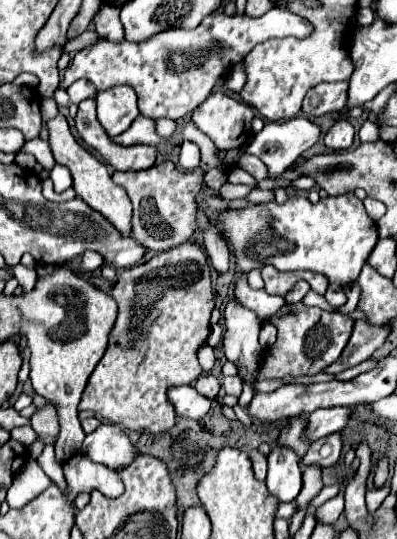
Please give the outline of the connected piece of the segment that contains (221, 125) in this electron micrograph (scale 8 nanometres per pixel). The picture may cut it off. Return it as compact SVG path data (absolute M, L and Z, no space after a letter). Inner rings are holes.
M213 92L191 114L195 126L205 132L219 150L241 148L251 136L251 118L251 106L233 100L223 92Z

